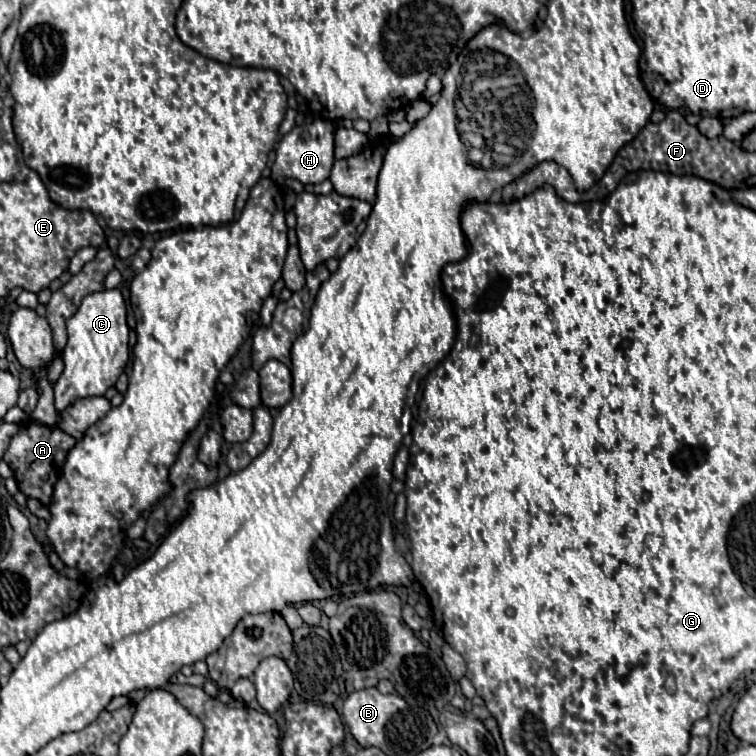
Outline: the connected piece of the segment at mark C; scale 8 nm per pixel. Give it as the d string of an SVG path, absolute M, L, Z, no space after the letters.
M106 289L88 295L86 299L82 299L80 309L68 319L66 325L68 325L68 343L62 351L64 371L58 383L54 385L58 411L62 411L78 397L104 395L124 373L124 367L130 359L130 345L128 345L130 329L126 323L126 301L120 289Z

